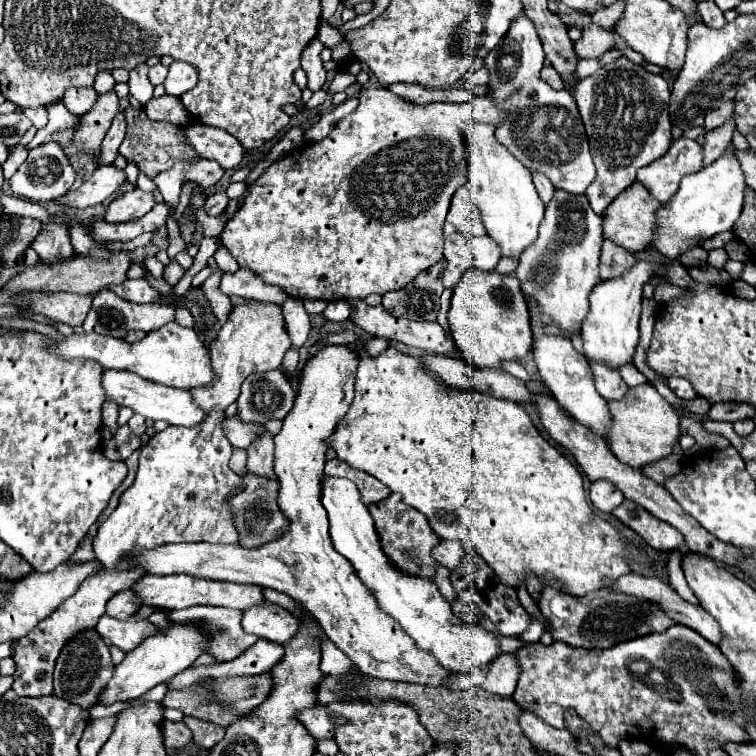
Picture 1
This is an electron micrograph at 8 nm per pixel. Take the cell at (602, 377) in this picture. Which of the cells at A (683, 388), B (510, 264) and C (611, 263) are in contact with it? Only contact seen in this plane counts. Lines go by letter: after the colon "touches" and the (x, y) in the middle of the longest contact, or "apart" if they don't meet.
A: apart
B: apart
C: apart

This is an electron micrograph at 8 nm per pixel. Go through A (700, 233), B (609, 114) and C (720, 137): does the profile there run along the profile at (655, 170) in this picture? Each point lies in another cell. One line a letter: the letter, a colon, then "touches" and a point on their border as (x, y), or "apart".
A: touches (679, 185)
B: touches (653, 161)
C: touches (702, 156)

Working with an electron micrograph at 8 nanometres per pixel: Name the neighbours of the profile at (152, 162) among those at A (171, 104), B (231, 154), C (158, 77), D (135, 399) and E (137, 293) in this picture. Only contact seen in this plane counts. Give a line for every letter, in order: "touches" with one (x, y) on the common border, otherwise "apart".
A: touches (159, 120)
B: touches (188, 143)
C: apart
D: apart
E: apart

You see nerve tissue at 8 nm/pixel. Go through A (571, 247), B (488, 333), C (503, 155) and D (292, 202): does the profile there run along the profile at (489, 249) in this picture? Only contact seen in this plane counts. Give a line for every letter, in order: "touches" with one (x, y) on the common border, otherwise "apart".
A: apart
B: touches (468, 270)
C: touches (495, 242)
D: touches (443, 248)

